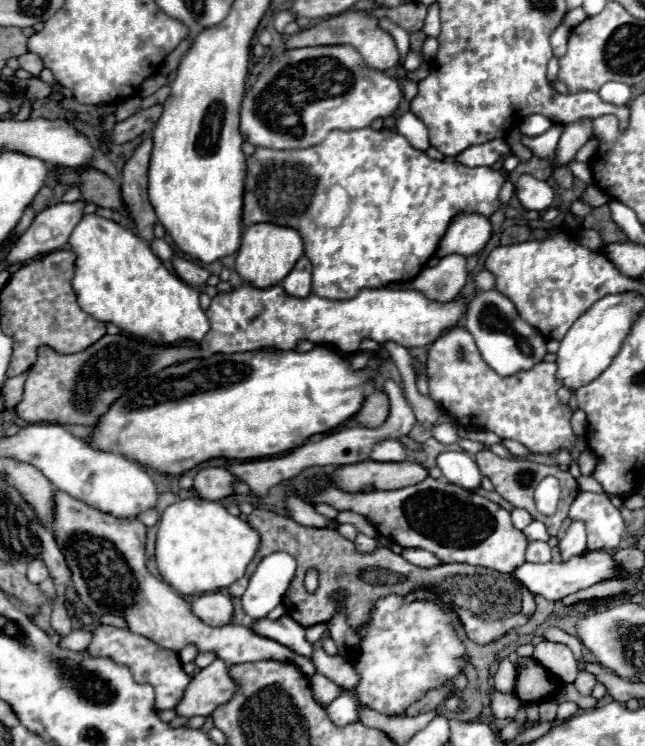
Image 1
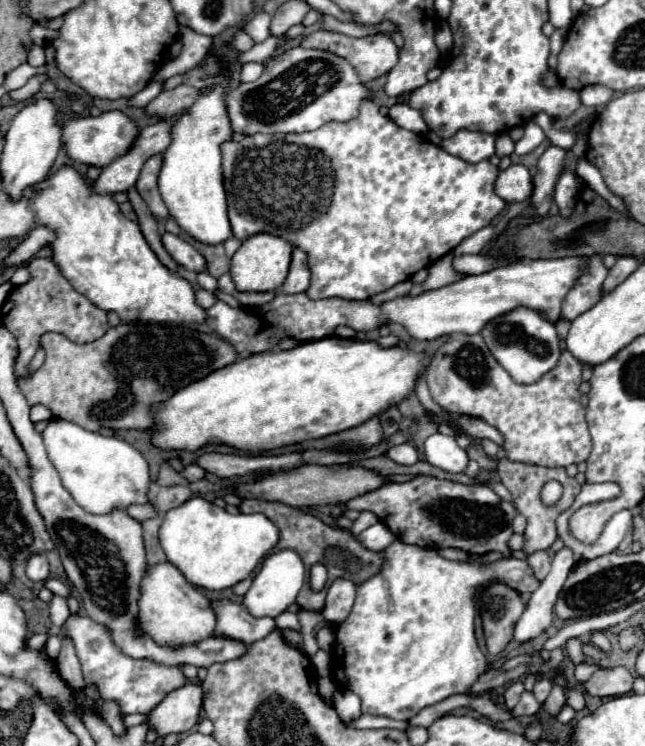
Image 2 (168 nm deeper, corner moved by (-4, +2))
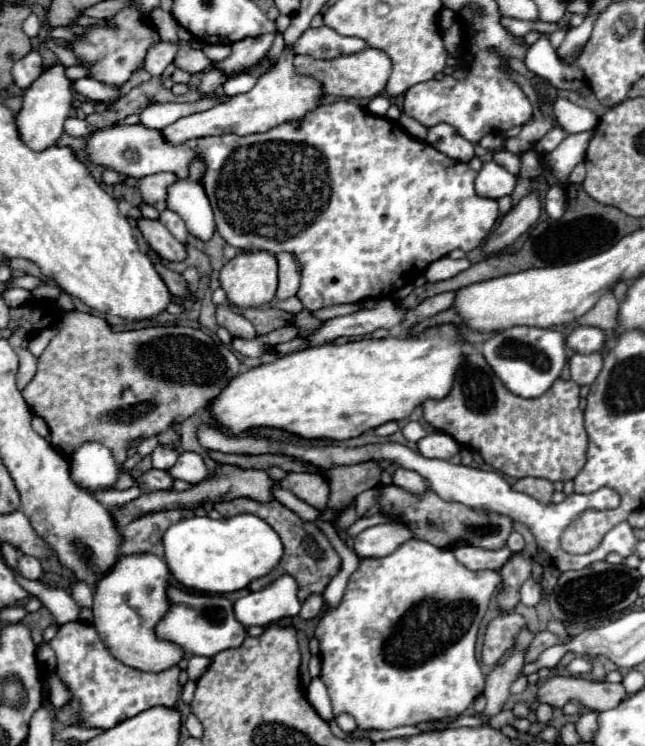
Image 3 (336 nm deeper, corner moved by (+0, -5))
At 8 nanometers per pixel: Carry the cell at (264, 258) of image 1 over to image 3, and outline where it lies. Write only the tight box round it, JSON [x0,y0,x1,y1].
[219,251,277,307]

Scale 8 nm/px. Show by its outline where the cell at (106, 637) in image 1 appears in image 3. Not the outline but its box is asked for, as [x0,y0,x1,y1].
[49,621,181,729]

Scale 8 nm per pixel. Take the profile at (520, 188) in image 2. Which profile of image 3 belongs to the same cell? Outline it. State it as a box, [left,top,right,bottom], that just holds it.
[475,163,515,199]

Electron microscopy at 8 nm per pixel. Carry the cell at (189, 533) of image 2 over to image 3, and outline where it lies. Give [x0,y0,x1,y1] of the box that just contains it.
[163,513,281,593]

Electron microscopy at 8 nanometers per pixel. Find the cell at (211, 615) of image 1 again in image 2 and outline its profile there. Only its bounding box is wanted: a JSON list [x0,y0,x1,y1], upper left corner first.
[137,562,215,646]

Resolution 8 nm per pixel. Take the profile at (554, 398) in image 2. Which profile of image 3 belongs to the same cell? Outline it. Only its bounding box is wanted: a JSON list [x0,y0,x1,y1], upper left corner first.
[423,345,587,481]

